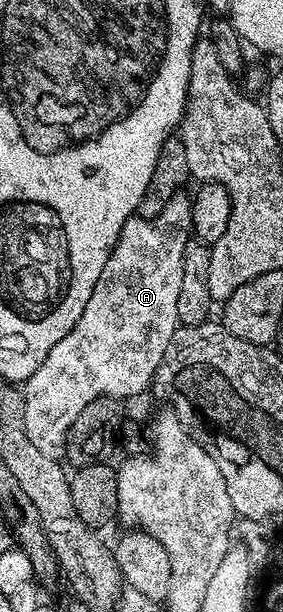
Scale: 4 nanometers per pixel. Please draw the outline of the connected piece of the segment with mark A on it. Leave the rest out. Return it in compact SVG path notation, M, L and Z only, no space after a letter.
M179 192L156 218L150 220L134 216L123 224L123 232L119 232L119 240L113 246L107 264L103 264L103 272L99 272L95 292L91 292L91 300L87 300L83 316L79 316L75 328L67 332L67 336L63 336L51 352L47 352L47 360L43 360L43 364L39 364L39 368L35 368L33 375L24 382L23 420L27 420L27 436L39 452L58 460L64 459L65 438L69 435L71 424L75 424L75 416L79 416L91 400L130 400L148 386L150 389L163 360L163 352L167 352L167 344L171 344L171 336L175 336L179 325L179 287L183 281L183 252L191 241L192 207L190 195Z

